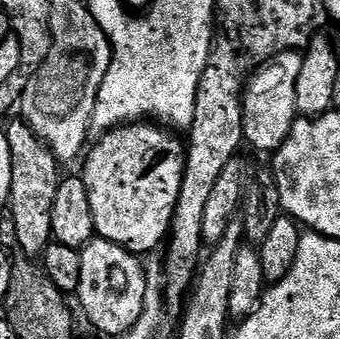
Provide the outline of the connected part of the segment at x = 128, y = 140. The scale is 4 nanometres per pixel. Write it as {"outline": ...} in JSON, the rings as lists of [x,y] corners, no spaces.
{"outline":[[[130,124],[108,132],[89,149],[82,181],[88,193],[88,207],[95,233],[111,243],[132,252],[133,255],[154,249],[169,233],[174,208],[181,192],[184,172],[184,146],[163,127],[148,124]]]}

